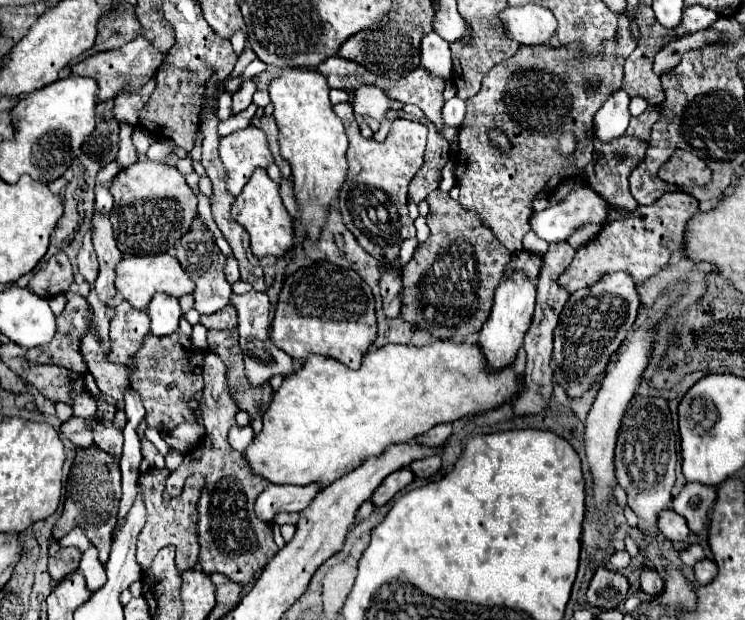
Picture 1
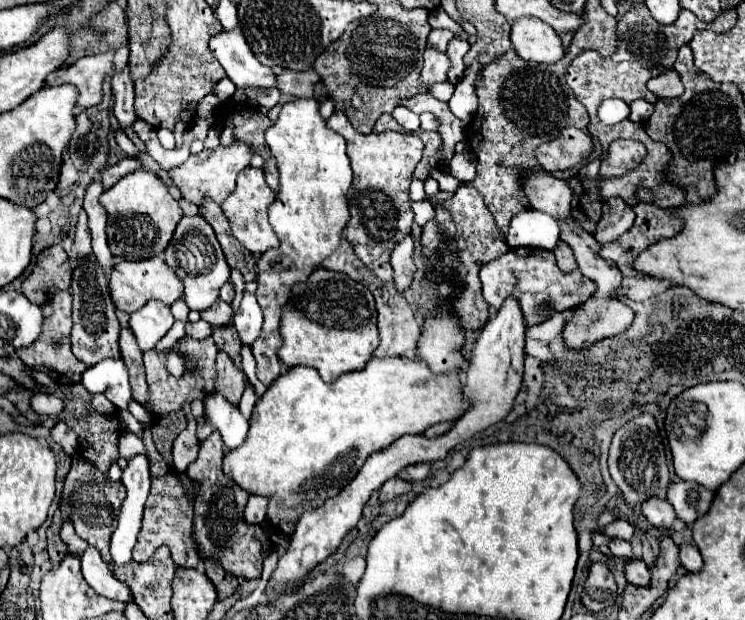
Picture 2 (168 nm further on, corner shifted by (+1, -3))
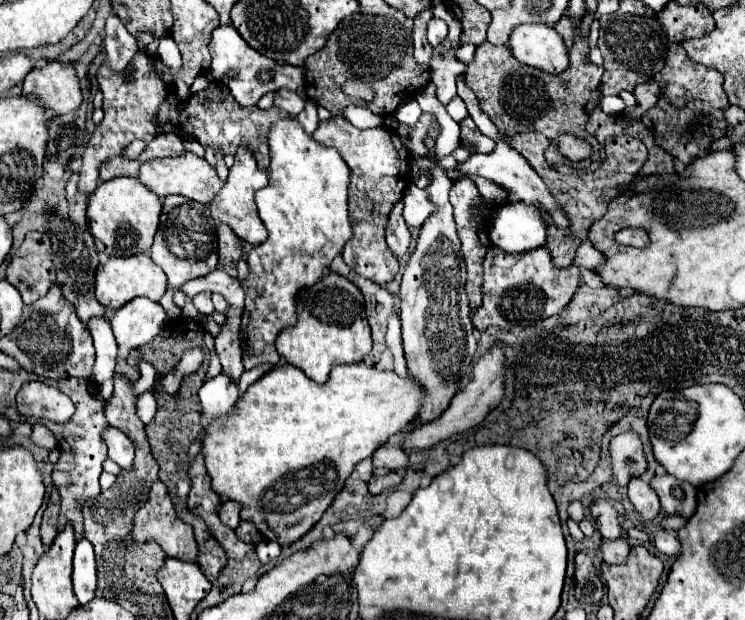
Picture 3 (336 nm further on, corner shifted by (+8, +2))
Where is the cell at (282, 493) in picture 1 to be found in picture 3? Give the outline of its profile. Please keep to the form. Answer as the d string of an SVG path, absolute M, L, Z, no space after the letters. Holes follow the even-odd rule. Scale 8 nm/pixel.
M225 501L223 505L221 505L221 511L219 511L219 519L223 521L223 523L227 523L227 527L237 527L239 525L239 511L241 511L241 507L235 503L235 501Z

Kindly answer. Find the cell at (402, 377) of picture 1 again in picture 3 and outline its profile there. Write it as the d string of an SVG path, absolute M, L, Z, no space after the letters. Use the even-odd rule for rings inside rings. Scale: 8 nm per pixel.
M365 363L333 367L327 383L317 385L293 365L273 367L237 401L225 427L209 423L201 439L201 453L213 491L241 505L241 519L251 521L257 531L283 545L301 539L333 503L343 489L353 467L371 457L371 453L391 435L401 433L417 417L423 393L413 377L401 379L395 371L377 371Z

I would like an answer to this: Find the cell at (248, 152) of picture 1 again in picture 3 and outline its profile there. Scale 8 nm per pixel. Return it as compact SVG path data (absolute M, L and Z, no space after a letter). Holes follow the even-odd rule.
M183 153L181 157L175 159L151 159L145 161L139 167L139 181L149 187L151 191L155 191L155 195L159 197L167 197L167 195L183 195L189 199L195 199L199 203L211 203L213 197L221 191L223 181L217 177L217 171L205 161L199 159L193 153Z

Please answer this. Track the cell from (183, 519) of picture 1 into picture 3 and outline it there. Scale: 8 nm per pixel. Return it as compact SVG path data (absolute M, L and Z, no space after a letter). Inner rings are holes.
M161 481L153 483L147 503L135 515L133 539L137 539L137 541L149 541L149 539L157 541L163 547L167 557L177 557L181 561L195 561L197 559L197 543L195 543L195 537L193 537L193 529L191 529L191 525L183 523L177 517L175 507L171 503L171 497L167 493L167 487Z

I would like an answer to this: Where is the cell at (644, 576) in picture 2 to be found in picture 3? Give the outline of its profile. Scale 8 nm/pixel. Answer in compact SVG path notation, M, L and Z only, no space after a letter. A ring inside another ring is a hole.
M601 539L601 555L603 555L603 561L605 563L623 563L629 555L629 543L627 539L617 539L617 541L607 541L607 539Z

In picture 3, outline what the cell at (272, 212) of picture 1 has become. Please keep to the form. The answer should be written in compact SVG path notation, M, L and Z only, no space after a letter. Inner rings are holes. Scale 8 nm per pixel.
M239 147L235 153L235 163L229 169L227 183L223 185L219 195L209 203L211 217L221 223L227 223L239 239L243 239L251 245L261 245L267 239L267 231L257 215L257 205L255 205L253 197L255 197L255 191L265 187L265 183L267 183L267 173L261 167L257 167L253 153L247 147Z

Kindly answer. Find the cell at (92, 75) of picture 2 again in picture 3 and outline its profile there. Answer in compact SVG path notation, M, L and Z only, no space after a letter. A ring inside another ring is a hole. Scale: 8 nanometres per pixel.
M49 61L43 67L35 67L29 71L29 75L23 81L23 91L25 97L27 95L35 95L35 99L39 103L43 103L45 109L51 109L55 115L63 115L69 111L79 109L81 105L81 87L79 87L79 79L75 75L73 67L63 67L59 61Z

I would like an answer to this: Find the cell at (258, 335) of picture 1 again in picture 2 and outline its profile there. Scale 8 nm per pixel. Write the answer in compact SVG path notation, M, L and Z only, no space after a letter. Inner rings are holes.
M244 292L242 304L234 316L234 326L238 330L242 344L252 346L252 342L260 336L260 332L262 332L262 308L258 306L254 294Z

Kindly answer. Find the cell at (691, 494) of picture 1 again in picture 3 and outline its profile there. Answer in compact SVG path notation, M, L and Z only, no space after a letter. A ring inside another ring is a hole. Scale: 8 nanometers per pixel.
M661 475L653 477L649 481L653 491L657 493L661 501L661 511L665 515L683 515L689 519L697 507L697 497L695 497L695 487L675 479L673 475Z

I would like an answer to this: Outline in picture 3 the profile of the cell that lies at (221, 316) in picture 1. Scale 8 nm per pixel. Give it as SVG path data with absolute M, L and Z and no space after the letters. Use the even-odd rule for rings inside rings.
M209 291L195 295L195 297L193 297L193 303L195 303L197 311L203 313L203 315L211 315L211 313L215 311L215 309L213 309L213 303L211 303L211 293L209 293Z

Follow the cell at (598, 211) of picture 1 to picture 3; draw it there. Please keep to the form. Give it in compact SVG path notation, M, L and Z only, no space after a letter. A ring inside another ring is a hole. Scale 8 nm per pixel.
M523 201L517 203L505 203L497 207L491 215L491 225L489 225L489 241L491 245L507 251L507 253L525 253L537 247L545 245L545 221L543 215L537 207L527 205Z

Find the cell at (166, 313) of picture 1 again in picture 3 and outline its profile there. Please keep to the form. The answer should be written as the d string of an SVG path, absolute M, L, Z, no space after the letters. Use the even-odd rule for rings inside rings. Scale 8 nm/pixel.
M137 297L115 311L111 319L113 335L117 339L118 353L115 374L132 381L140 377L139 371L127 364L127 353L153 341L165 327L167 313L159 303Z

